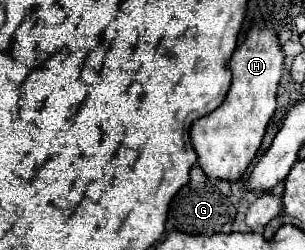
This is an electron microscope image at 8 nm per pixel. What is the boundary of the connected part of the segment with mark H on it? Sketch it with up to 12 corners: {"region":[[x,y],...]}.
{"region":[[268,25],[232,59],[224,103],[192,123],[208,179],[240,181],[276,111],[284,55]]}

